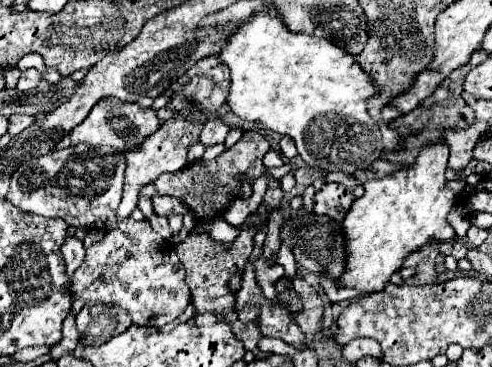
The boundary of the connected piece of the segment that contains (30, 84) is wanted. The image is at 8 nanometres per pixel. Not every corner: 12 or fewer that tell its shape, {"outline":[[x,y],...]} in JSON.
{"outline":[[37,69],[21,73],[17,87],[21,91],[35,89],[41,81]]}

